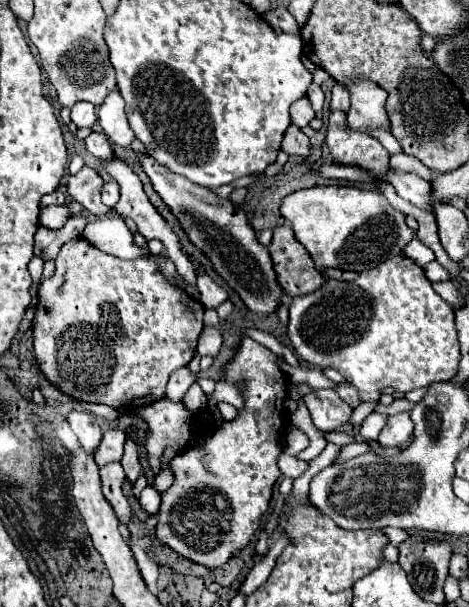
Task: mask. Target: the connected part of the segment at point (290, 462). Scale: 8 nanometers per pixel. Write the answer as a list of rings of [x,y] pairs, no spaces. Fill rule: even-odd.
[[[283,452],[283,454],[277,458],[277,466],[279,466],[279,470],[283,472],[283,476],[297,478],[297,476],[301,476],[303,470],[307,468],[307,462],[297,460],[297,458],[293,458],[293,456],[289,456],[289,454]]]

